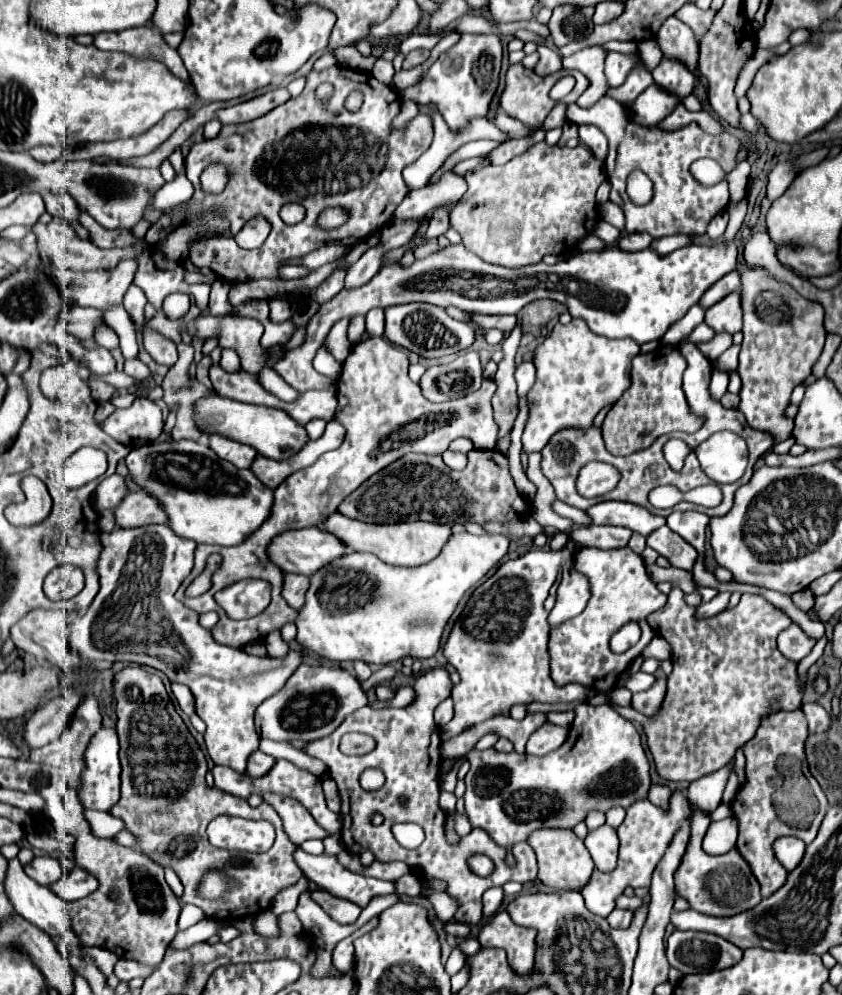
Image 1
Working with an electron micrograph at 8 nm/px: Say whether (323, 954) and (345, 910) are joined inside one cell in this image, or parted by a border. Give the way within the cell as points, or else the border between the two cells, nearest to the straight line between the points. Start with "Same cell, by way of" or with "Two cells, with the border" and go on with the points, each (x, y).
Two cells, with the border (310, 891), (310, 898), (315, 903), (318, 903), (320, 908), (336, 921), (336, 924), (352, 925), (358, 920)

